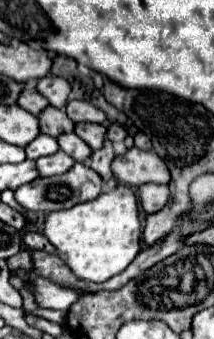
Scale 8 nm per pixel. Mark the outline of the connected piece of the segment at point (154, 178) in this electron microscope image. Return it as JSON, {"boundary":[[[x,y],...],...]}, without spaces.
{"boundary":[[[131,148],[127,154],[117,156],[111,164],[113,174],[127,186],[141,186],[147,182],[167,184],[171,180],[169,168],[153,150]]]}

